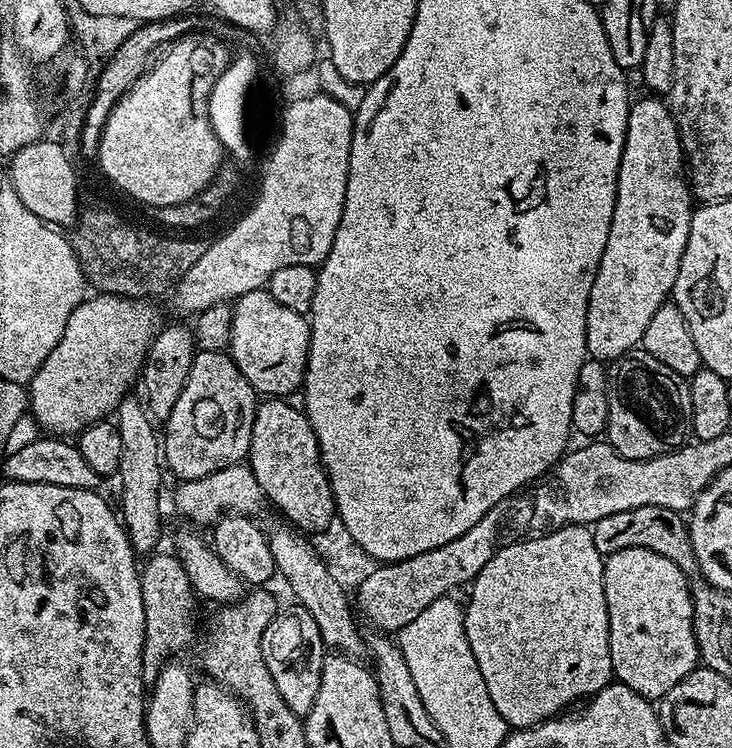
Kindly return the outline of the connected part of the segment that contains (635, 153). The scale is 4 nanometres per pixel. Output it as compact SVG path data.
M645 95L645 100L631 101L628 109L628 121L626 122L626 142L622 150L622 162L618 170L618 190L614 202L614 218L610 222L610 234L606 238L606 250L602 250L602 262L598 262L598 270L594 274L594 286L590 286L590 302L586 314L586 342L588 343L589 357L605 362L617 360L622 354L633 351L643 341L646 334L646 325L652 321L658 306L662 306L672 295L674 278L678 278L678 266L682 262L682 254L686 250L686 238L690 234L690 222L694 211L694 197L689 181L686 179L686 161L684 151L680 145L678 126L672 117L671 107L664 104L663 99L655 95Z

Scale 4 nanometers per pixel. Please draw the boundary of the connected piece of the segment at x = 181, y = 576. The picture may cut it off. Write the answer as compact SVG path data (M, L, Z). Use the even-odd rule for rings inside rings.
M152 554L143 561L140 572L140 589L142 590L142 606L146 614L144 627L144 682L151 686L156 683L158 674L165 664L169 663L171 652L176 652L192 636L192 596L194 589L188 581L186 570L182 566L179 555L160 556Z

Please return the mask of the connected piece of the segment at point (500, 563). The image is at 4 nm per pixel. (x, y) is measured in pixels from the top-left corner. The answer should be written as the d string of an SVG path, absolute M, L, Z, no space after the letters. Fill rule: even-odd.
M565 524L563 528L554 528L543 534L536 534L533 540L520 540L517 544L497 547L493 557L486 563L480 573L470 584L472 593L468 596L468 604L464 608L464 629L470 642L470 650L474 650L474 662L478 662L478 670L482 670L482 679L486 681L486 690L490 693L490 702L494 702L494 710L506 723L509 729L519 730L533 728L535 724L553 719L563 713L571 700L583 701L613 683L612 663L610 662L610 638L608 637L608 611L606 610L606 590L604 589L604 561L598 550L594 548L594 538L587 527L578 524Z

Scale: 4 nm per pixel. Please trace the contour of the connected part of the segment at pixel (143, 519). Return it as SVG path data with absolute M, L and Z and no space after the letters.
M129 394L116 407L114 423L118 430L118 438L122 438L122 450L118 458L118 477L120 476L120 508L118 516L122 521L128 541L132 544L133 552L137 554L152 554L157 551L156 543L160 540L160 479L166 476L162 467L162 440L152 427L154 421L148 414L147 407L135 400L135 395Z

